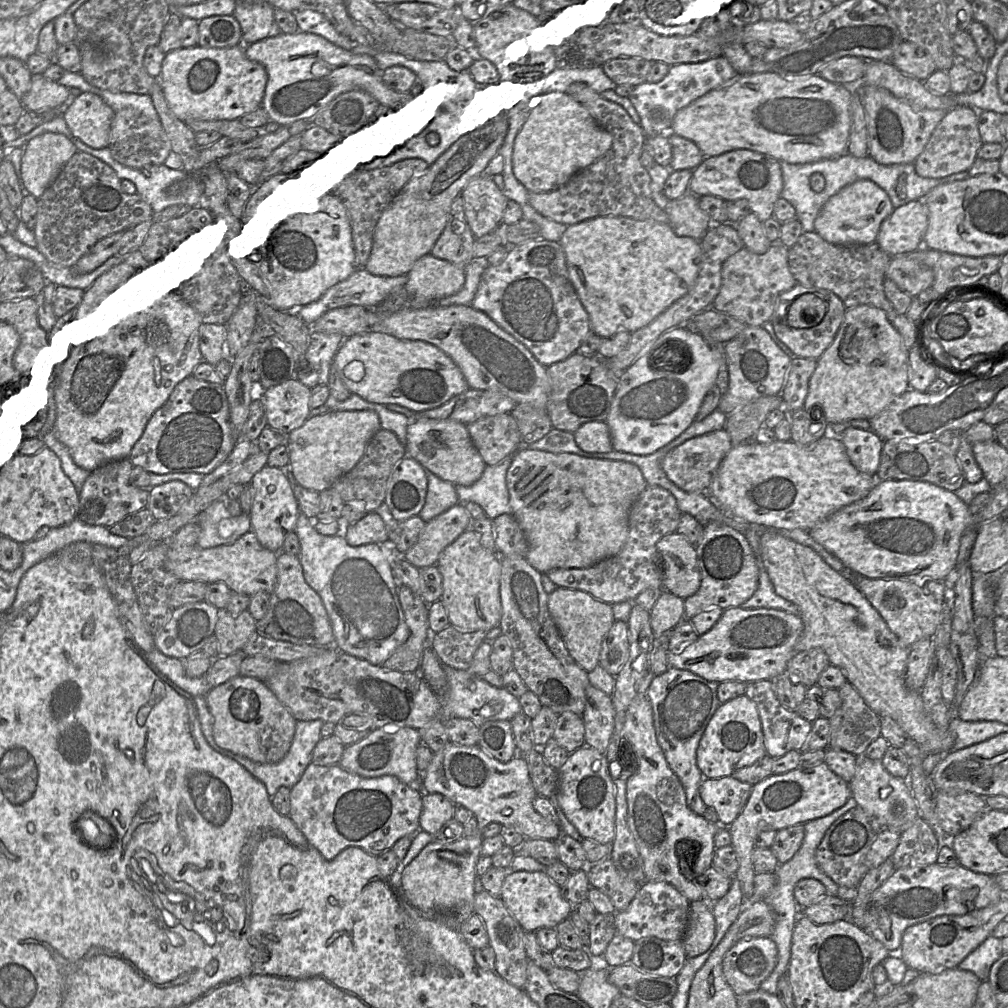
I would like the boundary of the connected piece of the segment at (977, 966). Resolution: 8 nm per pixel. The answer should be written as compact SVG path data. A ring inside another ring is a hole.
M990 935L957 967L974 973L982 982L987 981L992 965L1002 955L1001 940Z

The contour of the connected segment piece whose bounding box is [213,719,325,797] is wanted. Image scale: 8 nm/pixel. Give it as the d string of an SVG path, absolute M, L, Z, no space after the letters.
M320 719L297 721L291 747L284 758L277 763L260 764L243 756L233 754L225 749L217 750L215 747L213 747L213 749L228 758L235 760L244 767L251 775L265 785L268 795L272 797L280 787L285 786L291 789L301 779L305 769L312 762L312 752L315 746L322 738L321 729L324 723L325 722Z

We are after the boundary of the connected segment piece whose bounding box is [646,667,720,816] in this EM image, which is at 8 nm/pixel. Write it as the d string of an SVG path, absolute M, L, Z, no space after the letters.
M670 667L665 673L653 677L646 693L653 710L657 742L684 788L687 806L700 816L707 806L701 798L704 776L697 766L696 753L704 731L720 705L718 685L690 671Z

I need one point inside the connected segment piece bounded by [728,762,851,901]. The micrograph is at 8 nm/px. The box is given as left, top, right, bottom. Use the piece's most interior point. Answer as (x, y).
(806, 793)

